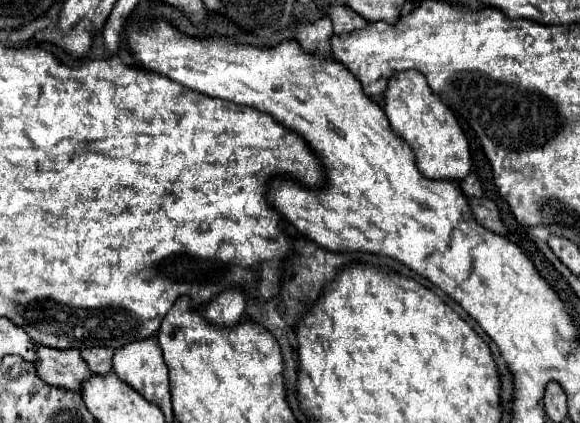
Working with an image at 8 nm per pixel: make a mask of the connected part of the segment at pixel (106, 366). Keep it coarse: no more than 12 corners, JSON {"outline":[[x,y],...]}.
{"outline":[[81,349],[97,375],[113,371],[113,349]]}

